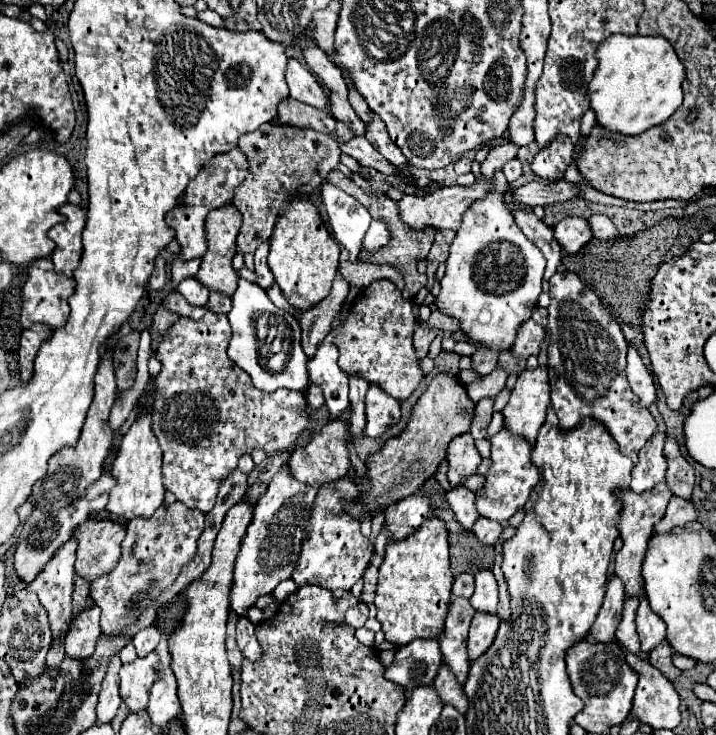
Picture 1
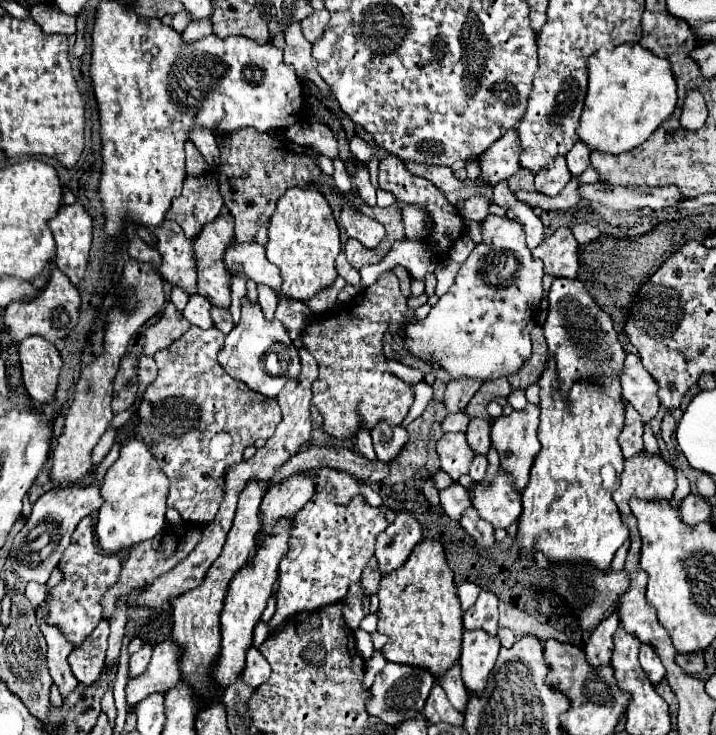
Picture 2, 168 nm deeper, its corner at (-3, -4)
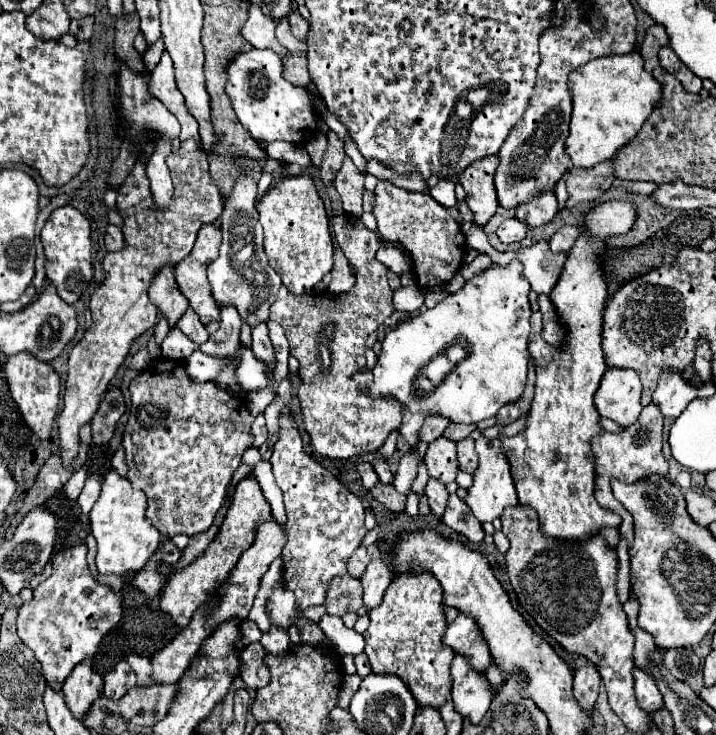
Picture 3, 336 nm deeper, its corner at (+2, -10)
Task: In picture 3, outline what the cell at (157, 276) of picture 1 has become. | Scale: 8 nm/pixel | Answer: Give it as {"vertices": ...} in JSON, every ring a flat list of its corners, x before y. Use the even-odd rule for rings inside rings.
{"vertices":[[109,225,109,227,107,227,105,247,107,247,107,251,111,251,111,253,125,249,125,237,123,237,123,233,121,233,119,227,115,227,115,225]]}

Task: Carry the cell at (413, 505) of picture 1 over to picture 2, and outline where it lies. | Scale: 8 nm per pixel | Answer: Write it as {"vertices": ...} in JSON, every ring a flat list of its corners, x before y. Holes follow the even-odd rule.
{"vertices":[[400,513,394,523,380,533,376,541,376,559,382,577,396,571,400,565,406,563,412,549,422,541,422,527,420,523,408,515]]}

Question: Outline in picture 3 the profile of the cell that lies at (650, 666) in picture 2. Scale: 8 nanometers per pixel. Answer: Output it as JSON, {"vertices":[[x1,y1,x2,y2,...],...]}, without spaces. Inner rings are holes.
{"vertices":[[639,667,633,669,633,677,635,677,635,695,639,707,645,709,647,713,653,713,655,709,663,707,663,695,657,689,657,683]]}

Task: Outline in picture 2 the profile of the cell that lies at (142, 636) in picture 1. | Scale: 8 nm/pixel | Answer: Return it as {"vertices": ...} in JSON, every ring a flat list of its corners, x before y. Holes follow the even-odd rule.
{"vertices":[[144,643,144,647,138,653,130,655,130,663,128,663,128,677,130,679,138,677,140,673,146,671,146,667,150,663,150,655,152,655,152,647,148,643]]}

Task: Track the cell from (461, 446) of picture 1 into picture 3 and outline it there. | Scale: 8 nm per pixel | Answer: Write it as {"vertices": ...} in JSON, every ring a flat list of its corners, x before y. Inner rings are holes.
{"vertices":[[439,437,433,443,429,443,429,449,425,453,425,465,433,479,439,479,445,485,455,481,459,473,455,441,447,437]]}

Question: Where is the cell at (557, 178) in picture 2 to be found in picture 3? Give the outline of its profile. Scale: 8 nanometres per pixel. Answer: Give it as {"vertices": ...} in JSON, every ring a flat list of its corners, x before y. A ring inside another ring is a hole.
{"vertices":[[545,191,545,195,537,195,537,199,531,199,529,203,521,203,515,215,517,219,529,223,529,227,537,227,549,223,557,211,559,207,557,207,555,191]]}

